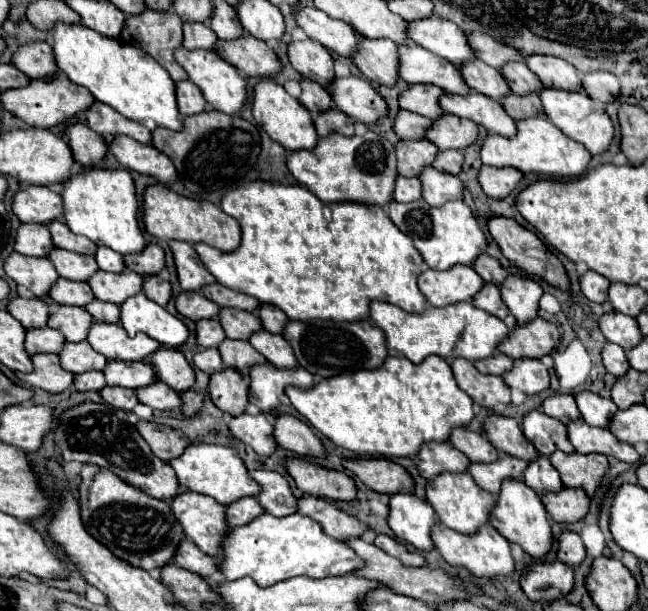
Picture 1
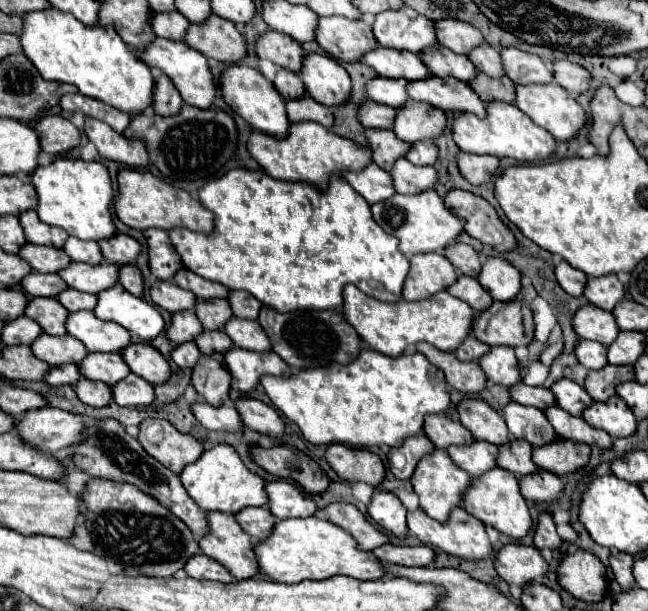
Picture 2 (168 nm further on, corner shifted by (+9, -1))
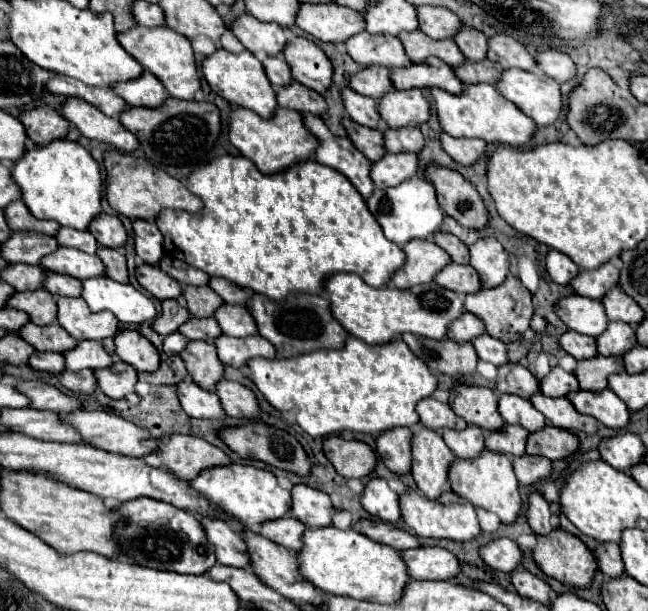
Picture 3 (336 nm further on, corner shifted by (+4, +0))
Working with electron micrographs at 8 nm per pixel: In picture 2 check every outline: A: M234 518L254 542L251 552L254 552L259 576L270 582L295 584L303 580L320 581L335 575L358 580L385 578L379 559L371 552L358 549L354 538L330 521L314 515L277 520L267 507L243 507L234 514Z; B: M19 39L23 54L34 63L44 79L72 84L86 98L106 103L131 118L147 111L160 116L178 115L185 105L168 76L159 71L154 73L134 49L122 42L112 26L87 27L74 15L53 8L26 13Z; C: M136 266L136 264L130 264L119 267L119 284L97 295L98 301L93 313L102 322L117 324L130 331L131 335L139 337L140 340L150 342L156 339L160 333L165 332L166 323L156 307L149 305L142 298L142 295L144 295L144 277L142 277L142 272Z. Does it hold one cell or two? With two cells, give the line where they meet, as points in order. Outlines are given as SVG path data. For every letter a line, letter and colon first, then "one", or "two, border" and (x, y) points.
A: two, border (276, 519), (270, 526), (270, 531), (265, 538), (259, 539), (254, 543)
B: two, border (154, 73), (155, 84), (153, 88), (152, 110)
C: two, border (118, 284), (121, 284), (130, 293), (141, 298)

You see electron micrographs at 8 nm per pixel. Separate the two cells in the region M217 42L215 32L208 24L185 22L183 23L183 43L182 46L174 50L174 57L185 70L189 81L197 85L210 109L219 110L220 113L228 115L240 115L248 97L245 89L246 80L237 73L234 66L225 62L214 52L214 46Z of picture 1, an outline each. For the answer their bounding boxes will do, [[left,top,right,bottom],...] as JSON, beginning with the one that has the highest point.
[[183,22,218,50],[174,45,248,115]]

